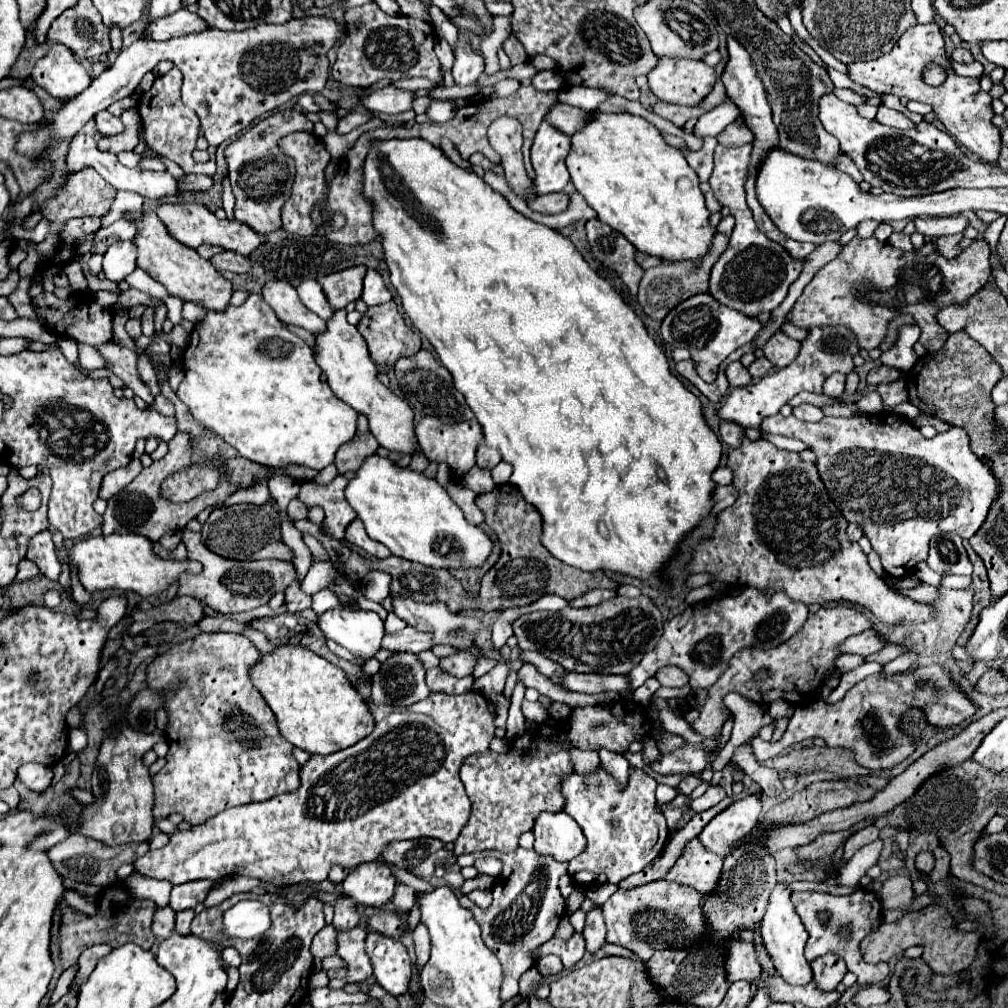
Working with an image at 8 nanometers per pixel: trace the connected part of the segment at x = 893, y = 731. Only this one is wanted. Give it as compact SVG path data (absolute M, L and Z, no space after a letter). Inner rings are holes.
M927 665L923 669L913 669L907 673L869 675L859 681L843 701L835 705L827 705L819 699L813 705L797 707L779 743L765 743L755 737L755 741L751 741L751 747L757 760L765 761L795 743L821 737L829 747L851 749L855 761L861 767L867 767L871 771L893 769L917 749L917 739L907 737L901 731L901 719L909 707L919 707L919 711L925 715L925 721L935 729L951 729L977 713L977 705L959 685L955 685L955 681L951 681L951 675L941 665Z

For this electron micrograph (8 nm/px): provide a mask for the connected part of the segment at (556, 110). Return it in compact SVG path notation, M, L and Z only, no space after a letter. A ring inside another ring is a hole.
M557 103L545 117L545 121L549 121L551 125L555 125L559 131L563 131L565 135L577 133L579 129L583 129L583 121L589 121L593 117L593 113L587 113L579 107L573 105L565 105L565 103Z

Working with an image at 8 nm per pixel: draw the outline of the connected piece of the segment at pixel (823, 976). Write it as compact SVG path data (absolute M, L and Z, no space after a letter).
M827 953L811 961L811 969L813 969L815 985L827 991L833 991L841 983L843 975L847 973L847 967L843 965L843 961L839 961L839 957L835 957L833 953Z

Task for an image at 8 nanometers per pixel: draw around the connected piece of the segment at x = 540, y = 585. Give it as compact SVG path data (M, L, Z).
M499 485L495 491L479 495L477 507L485 513L485 523L497 533L501 541L501 557L483 577L481 599L473 601L473 609L481 611L501 611L507 607L529 605L535 599L555 593L565 599L573 599L591 589L617 589L617 583L605 577L603 571L585 573L581 569L569 567L555 559L539 541L541 537L541 515L529 505L515 485Z

